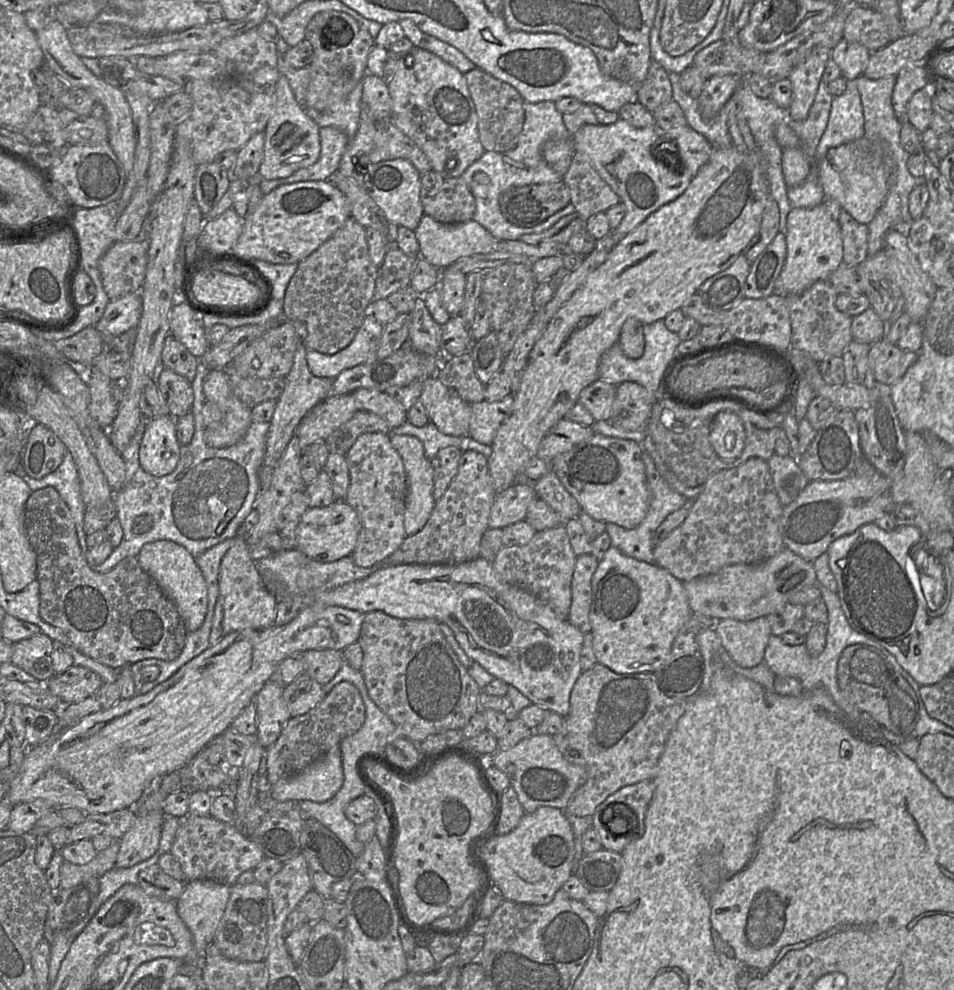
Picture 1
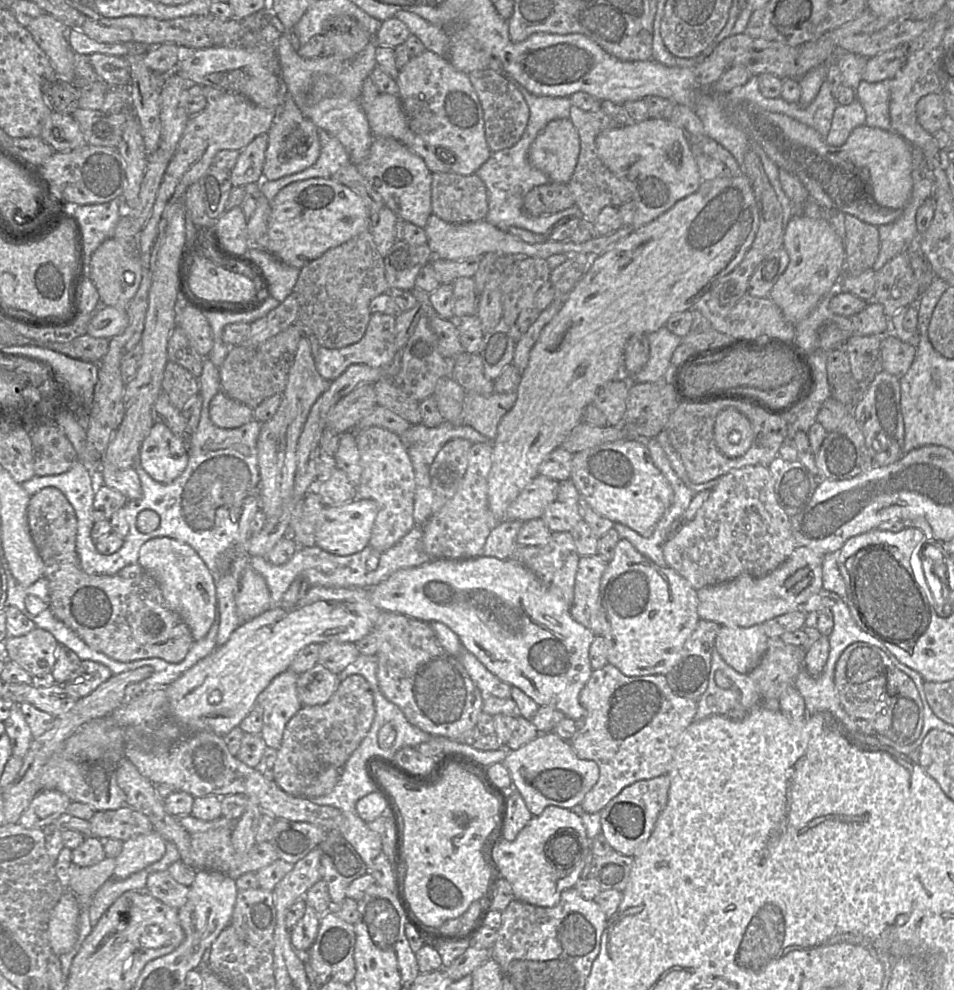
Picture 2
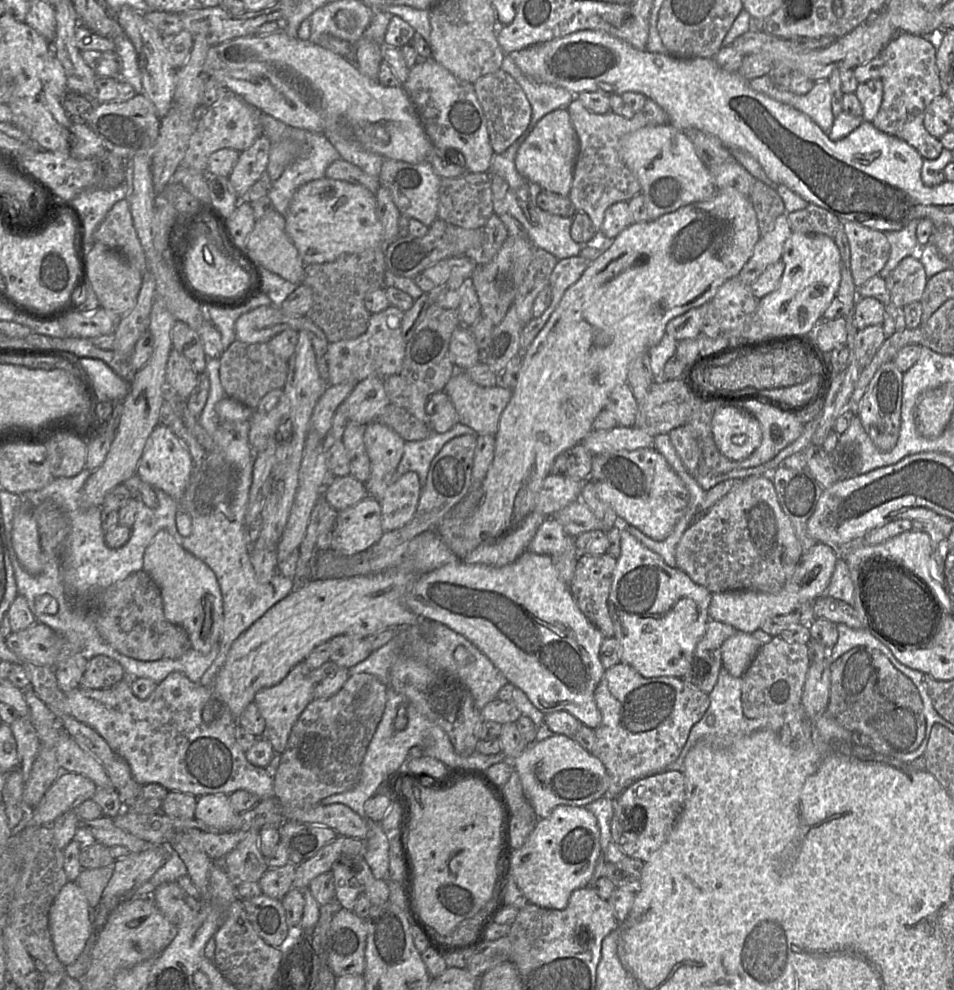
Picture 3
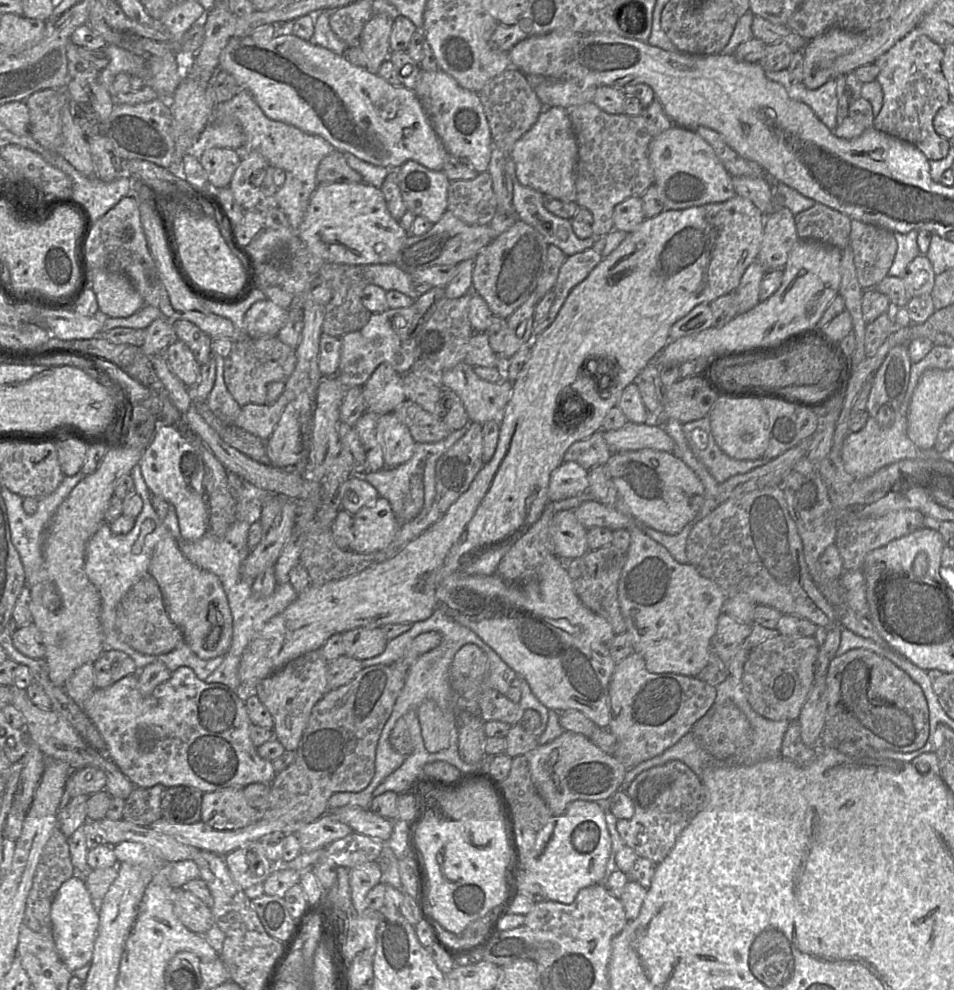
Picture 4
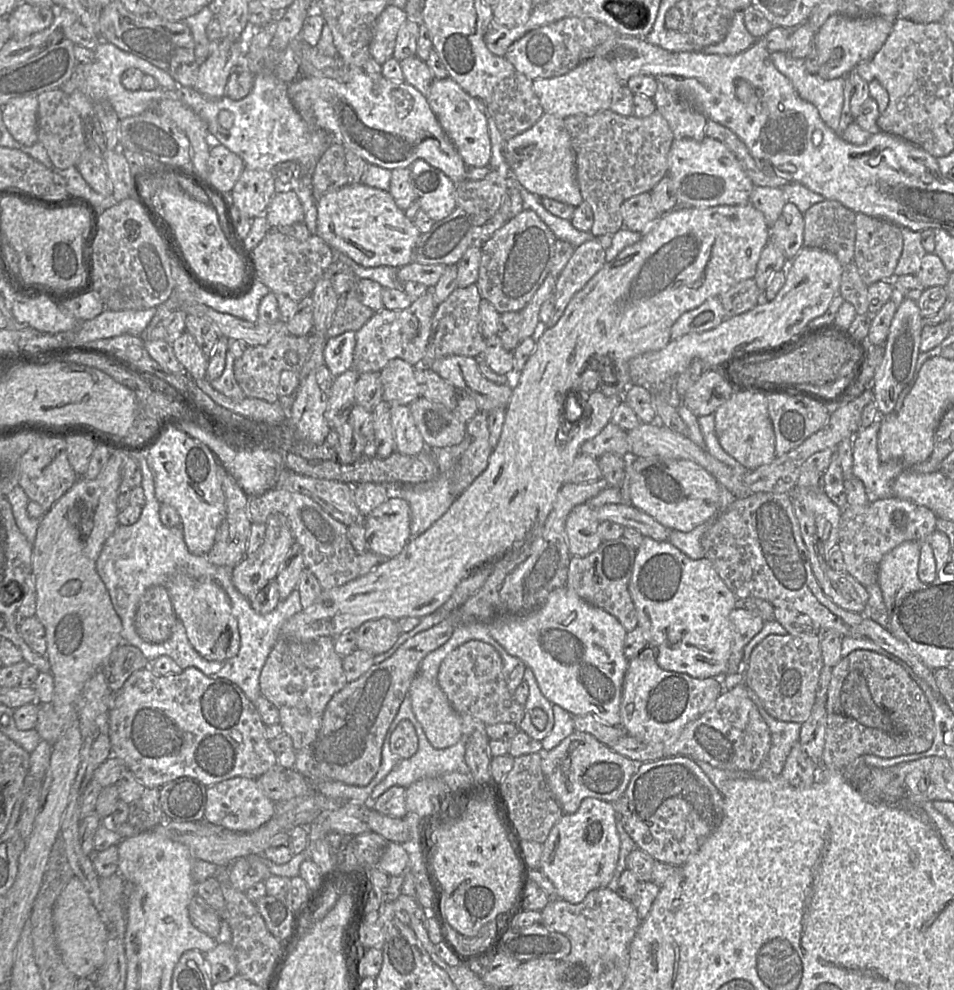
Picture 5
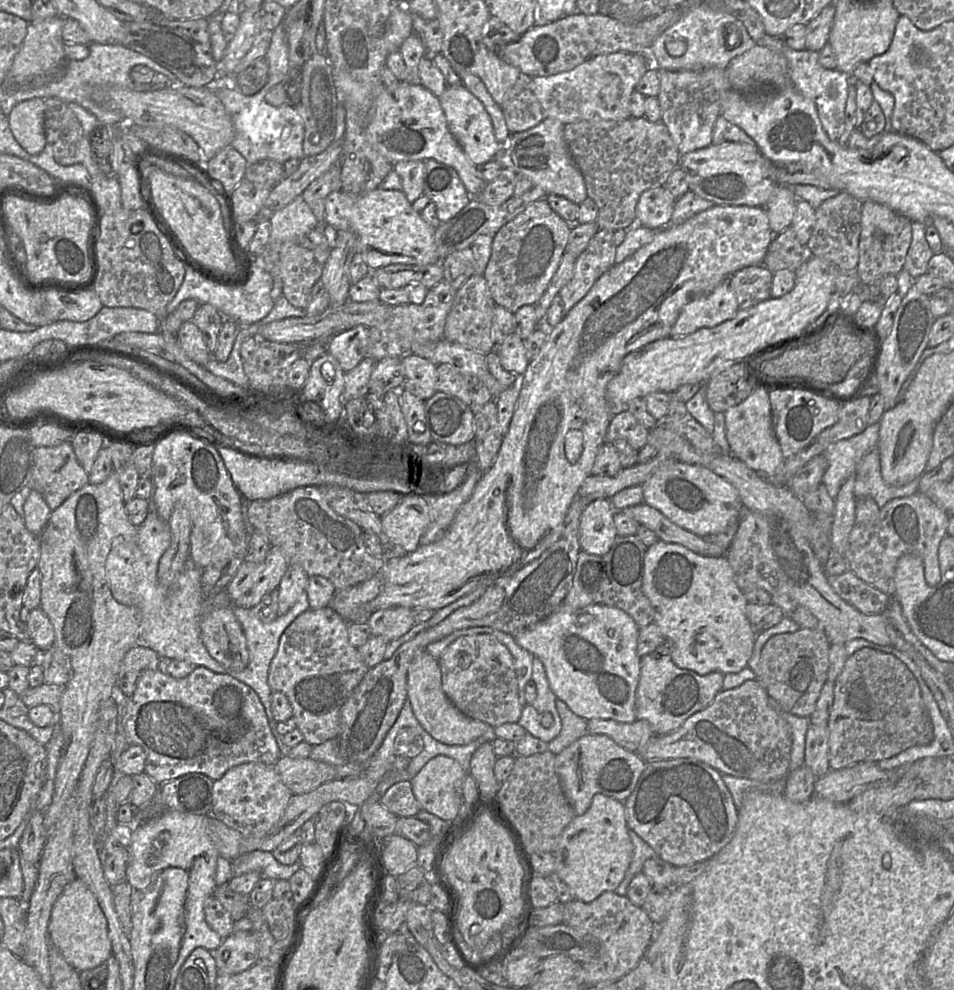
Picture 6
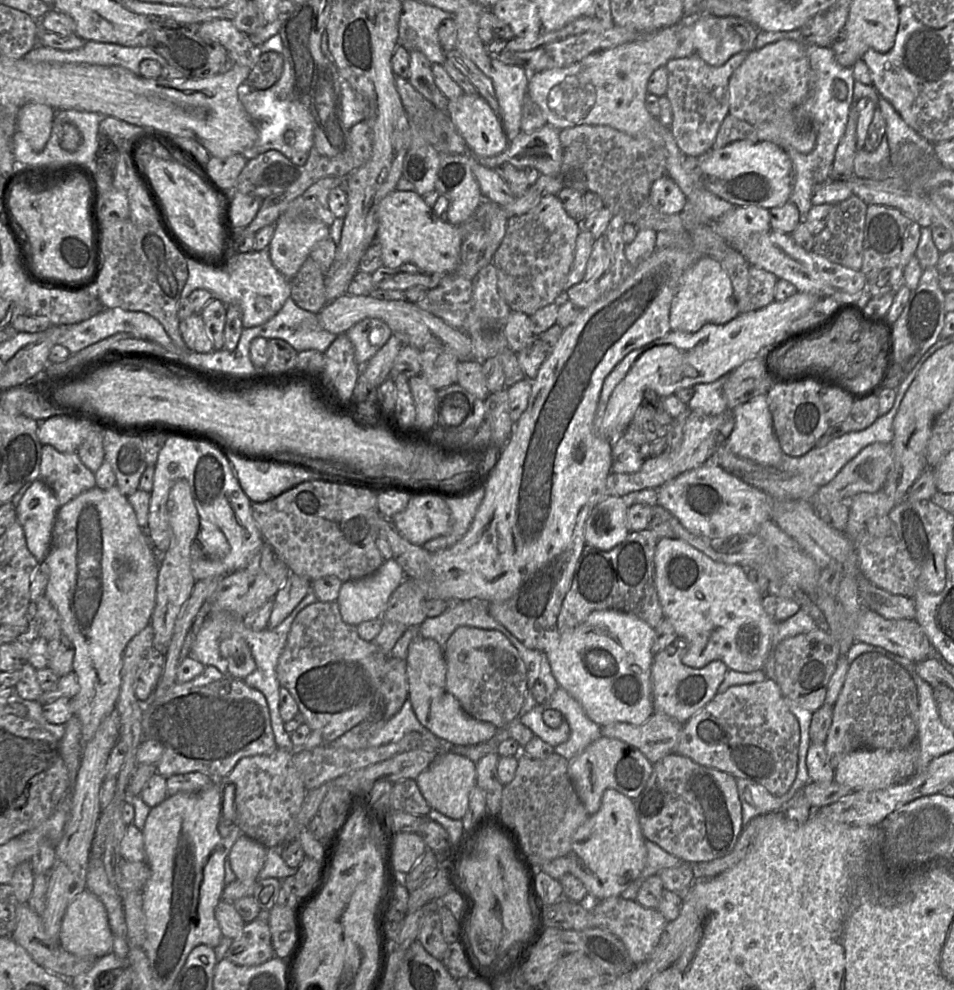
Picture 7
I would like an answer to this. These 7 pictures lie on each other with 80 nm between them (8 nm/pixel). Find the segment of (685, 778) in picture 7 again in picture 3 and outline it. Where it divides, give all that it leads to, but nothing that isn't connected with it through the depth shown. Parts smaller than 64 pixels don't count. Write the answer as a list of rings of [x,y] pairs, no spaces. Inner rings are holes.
[[[669,770],[635,781],[612,800],[612,841],[625,855],[647,861],[667,839],[683,809],[684,800],[685,778],[681,771]]]

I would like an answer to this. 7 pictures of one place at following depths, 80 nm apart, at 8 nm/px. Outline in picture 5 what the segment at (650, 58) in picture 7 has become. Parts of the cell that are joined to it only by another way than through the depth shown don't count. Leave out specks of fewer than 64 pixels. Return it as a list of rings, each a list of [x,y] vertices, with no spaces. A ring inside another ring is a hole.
[[[599,56],[581,62],[566,74],[532,80],[533,90],[545,113],[554,114],[563,119],[571,115],[594,115],[610,110],[613,94],[623,85],[625,83],[619,79],[611,62]]]

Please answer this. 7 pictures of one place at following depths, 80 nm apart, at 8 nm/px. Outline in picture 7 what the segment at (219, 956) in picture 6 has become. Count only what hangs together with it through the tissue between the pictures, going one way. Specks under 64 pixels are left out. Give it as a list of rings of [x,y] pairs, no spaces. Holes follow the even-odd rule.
[[[262,912],[262,918],[246,923],[242,934],[232,940],[232,944],[227,951],[226,958],[239,966],[260,965],[275,956],[269,925],[267,923],[267,913]]]

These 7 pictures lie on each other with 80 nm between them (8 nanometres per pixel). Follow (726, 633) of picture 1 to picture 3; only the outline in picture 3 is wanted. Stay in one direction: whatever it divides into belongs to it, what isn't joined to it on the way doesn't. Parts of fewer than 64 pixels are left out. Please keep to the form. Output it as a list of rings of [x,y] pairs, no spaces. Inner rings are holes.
[[[737,631],[721,647],[723,667],[733,677],[742,677],[762,645],[752,633]]]

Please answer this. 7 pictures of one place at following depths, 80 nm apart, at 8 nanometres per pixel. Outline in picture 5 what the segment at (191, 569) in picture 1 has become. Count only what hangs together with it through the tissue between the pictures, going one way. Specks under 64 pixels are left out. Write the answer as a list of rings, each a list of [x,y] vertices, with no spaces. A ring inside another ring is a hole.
[[[176,574],[166,588],[174,613],[182,622],[190,644],[203,658],[225,662],[238,654],[240,635],[237,619],[232,613],[229,597],[217,582]]]

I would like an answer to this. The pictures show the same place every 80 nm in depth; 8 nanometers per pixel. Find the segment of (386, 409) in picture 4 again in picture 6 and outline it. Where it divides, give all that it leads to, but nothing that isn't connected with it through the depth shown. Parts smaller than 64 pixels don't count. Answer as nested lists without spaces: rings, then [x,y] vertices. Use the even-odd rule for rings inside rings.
[[[416,354],[404,355],[401,367],[405,376],[404,390],[424,401],[436,393],[437,366],[427,358]]]

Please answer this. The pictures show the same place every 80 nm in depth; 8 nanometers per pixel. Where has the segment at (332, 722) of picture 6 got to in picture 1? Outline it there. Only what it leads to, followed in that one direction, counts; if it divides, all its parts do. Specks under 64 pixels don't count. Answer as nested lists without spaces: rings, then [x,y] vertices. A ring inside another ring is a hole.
[[[268,681],[256,695],[256,739],[264,749],[270,748],[280,737],[291,715],[283,699],[283,687]]]

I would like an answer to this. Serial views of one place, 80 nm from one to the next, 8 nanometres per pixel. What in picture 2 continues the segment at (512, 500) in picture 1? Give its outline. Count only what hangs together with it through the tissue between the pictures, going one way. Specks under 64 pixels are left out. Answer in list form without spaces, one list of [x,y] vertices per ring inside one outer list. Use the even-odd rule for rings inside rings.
[[[538,475],[509,505],[501,522],[540,519],[545,509],[557,500],[558,491],[558,481]]]

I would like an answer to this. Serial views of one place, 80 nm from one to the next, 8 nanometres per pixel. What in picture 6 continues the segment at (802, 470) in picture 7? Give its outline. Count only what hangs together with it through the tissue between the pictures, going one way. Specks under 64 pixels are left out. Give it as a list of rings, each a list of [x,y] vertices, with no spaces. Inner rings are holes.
[[[880,424],[868,425],[862,433],[829,445],[823,456],[828,467],[822,477],[828,494],[836,500],[839,491],[850,476],[855,476],[860,460],[871,450],[878,448]]]

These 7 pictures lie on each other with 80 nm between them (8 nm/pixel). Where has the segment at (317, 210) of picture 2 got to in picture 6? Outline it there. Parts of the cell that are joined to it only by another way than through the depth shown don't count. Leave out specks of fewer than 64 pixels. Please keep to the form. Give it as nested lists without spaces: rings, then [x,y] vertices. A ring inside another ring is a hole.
[[[377,188],[363,195],[343,190],[331,192],[325,199],[325,224],[337,231],[354,233],[359,241],[359,255],[371,270],[393,264],[441,263],[435,243],[435,228],[412,208],[402,191]]]

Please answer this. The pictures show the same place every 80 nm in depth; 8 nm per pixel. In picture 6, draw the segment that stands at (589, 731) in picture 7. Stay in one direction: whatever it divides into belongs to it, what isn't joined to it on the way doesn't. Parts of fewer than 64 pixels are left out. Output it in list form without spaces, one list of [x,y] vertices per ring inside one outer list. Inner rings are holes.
[[[556,698],[555,706],[562,727],[560,733],[548,742],[548,751],[557,755],[578,738],[588,734],[588,727],[586,720],[572,712],[562,700]]]

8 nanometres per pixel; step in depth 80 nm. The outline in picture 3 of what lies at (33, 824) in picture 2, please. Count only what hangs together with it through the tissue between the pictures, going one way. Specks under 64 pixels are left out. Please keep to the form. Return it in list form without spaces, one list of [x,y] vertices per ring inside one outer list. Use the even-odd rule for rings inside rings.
[[[61,773],[37,806],[29,808],[32,809],[31,822],[38,826],[50,826],[64,813],[91,799],[97,788],[92,780],[83,775]]]

